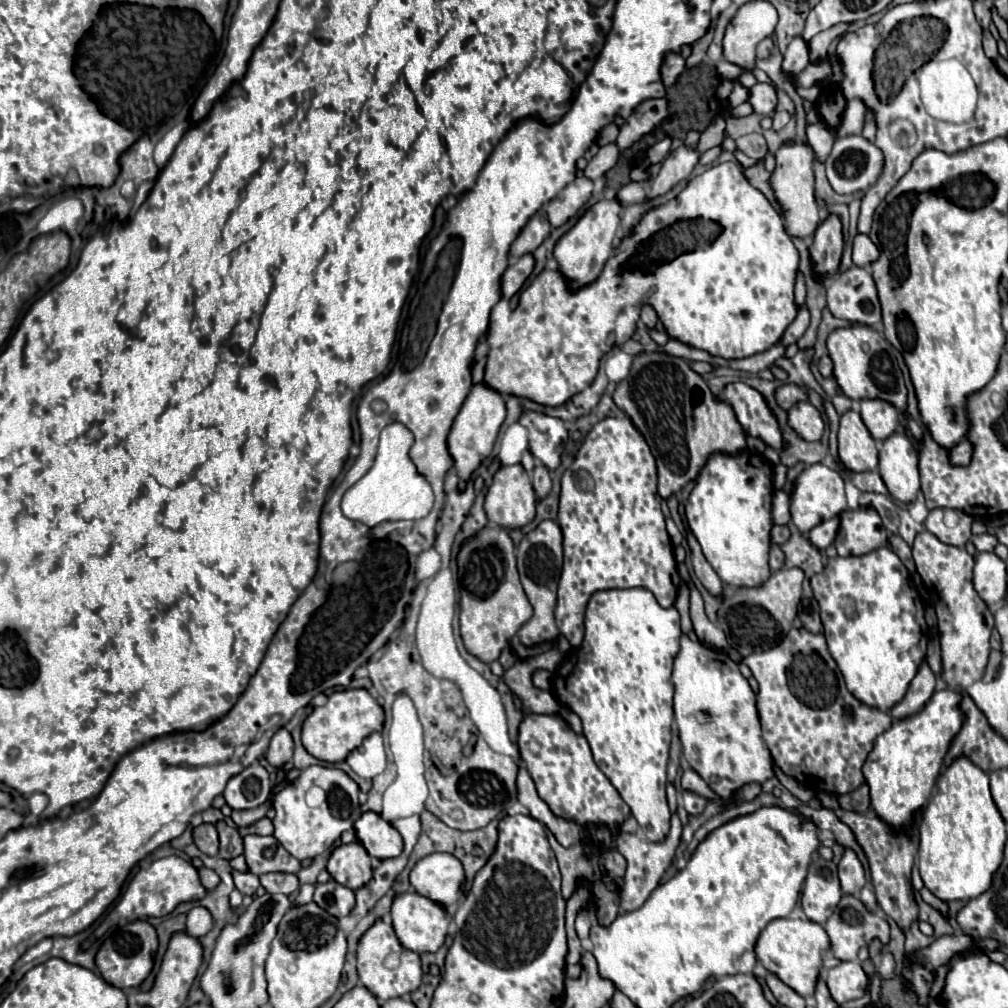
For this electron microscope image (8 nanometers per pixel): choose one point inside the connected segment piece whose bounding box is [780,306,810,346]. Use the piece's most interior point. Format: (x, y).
(796, 329)

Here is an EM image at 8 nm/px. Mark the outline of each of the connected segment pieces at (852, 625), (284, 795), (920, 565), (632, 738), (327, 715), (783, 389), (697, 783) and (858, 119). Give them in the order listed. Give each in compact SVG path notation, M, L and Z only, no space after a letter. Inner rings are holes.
M884 546L862 556L828 558L824 570L810 578L810 586L820 606L828 652L836 660L848 690L866 706L890 710L898 700L902 700L910 680L916 676L918 666L926 658L928 628L924 622L924 604L910 582L910 572L892 548Z
M310 766L300 772L296 780L292 780L282 792L274 798L276 816L272 820L274 824L274 838L298 860L314 858L322 852L326 852L344 830L350 830L354 822L360 818L360 802L358 802L358 784L338 768L326 768L326 766ZM312 786L320 786L326 792L326 800L318 808L310 808L306 804L306 794Z
M920 532L912 544L916 571L930 588L930 596L938 614L940 644L942 644L942 678L958 690L966 690L974 680L980 680L988 662L991 647L988 638L994 628L994 616L982 604L972 586L974 558L956 546L940 542L930 532Z
M626 588L626 590L602 590L596 592L586 608L586 636L580 648L576 648L572 652L570 658L564 660L564 664L560 664L560 668L552 674L552 694L566 706L570 706L582 720L582 728L584 728L584 736L592 748L594 760L598 764L598 768L608 776L608 780L614 784L614 788L620 792L622 800L630 806L632 816L638 820L640 828L644 830L646 838L650 842L662 842L668 834L670 828L670 810L668 810L668 802L666 802L666 764L668 764L668 748L670 748L670 730L672 730L672 694L674 694L674 684L672 684L672 662L674 656L678 654L678 640L682 635L680 625L680 614L678 610L672 608L662 608L654 594L648 592L646 588Z
M364 688L342 690L334 692L324 706L314 708L312 714L304 720L302 744L314 758L334 764L346 760L346 756L354 748L358 748L358 744L362 744L362 740L370 736L370 732L382 730L382 724L384 724L384 710L368 690Z
M784 384L776 388L776 402L780 408L788 410L792 408L798 400L806 400L806 390L798 384Z
M686 768L686 770L684 770L684 774L682 774L682 782L680 782L680 784L682 784L684 790L696 792L696 794L708 798L708 800L714 798L714 792L708 788L708 784L706 784L706 782L704 782L692 768Z
M854 98L848 102L846 106L846 112L842 116L842 126L838 128L836 136L838 138L844 138L848 134L862 134L862 128L864 128L864 116L866 116L866 106L862 100Z

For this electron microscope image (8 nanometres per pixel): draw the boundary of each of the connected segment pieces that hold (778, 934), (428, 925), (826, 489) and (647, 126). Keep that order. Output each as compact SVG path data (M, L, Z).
M780 918L780 920L772 920L762 930L754 946L754 952L758 962L770 974L780 978L786 986L790 986L800 996L812 996L818 972L820 972L820 950L828 950L828 948L830 948L828 936L820 924L808 922L808 920Z
M404 892L394 898L392 922L394 922L394 930L396 930L400 944L420 954L420 952L436 952L444 944L448 926L450 926L450 916L444 910L444 906L420 896L418 892Z
M812 464L802 470L802 474L794 482L794 490L790 494L790 514L792 522L800 532L810 532L822 520L838 516L838 512L846 510L846 494L844 494L844 480L842 476L826 466L826 464Z
M664 98L658 100L646 100L642 102L630 118L620 126L620 134L616 138L616 146L620 150L630 148L634 142L638 142L644 134L648 134L654 126L658 126L668 114L668 104Z

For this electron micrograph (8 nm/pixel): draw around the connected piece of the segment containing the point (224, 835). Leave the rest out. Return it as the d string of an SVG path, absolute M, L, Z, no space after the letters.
M220 820L216 824L216 830L218 830L218 836L220 836L220 858L232 860L234 856L240 856L244 852L242 836L238 834L236 828L232 828L224 820Z

